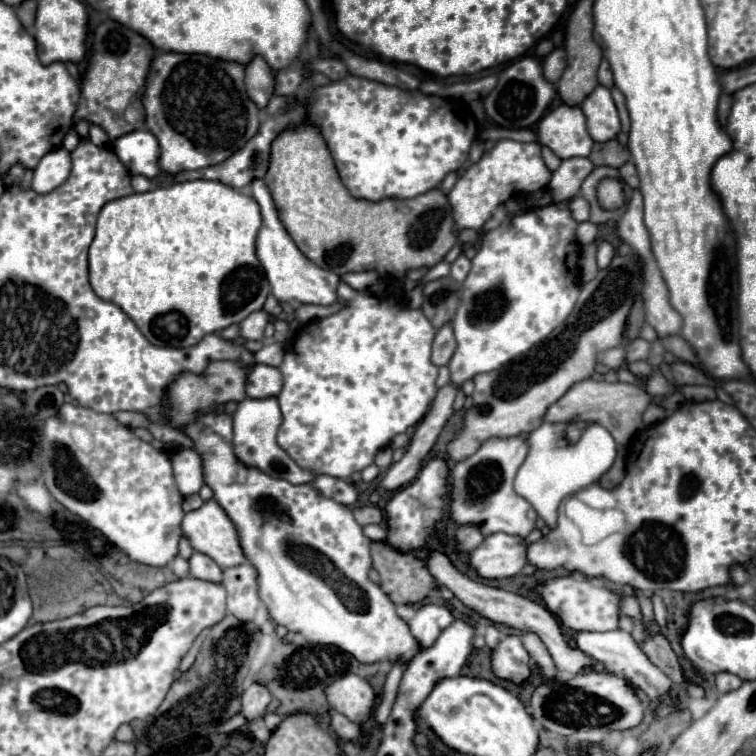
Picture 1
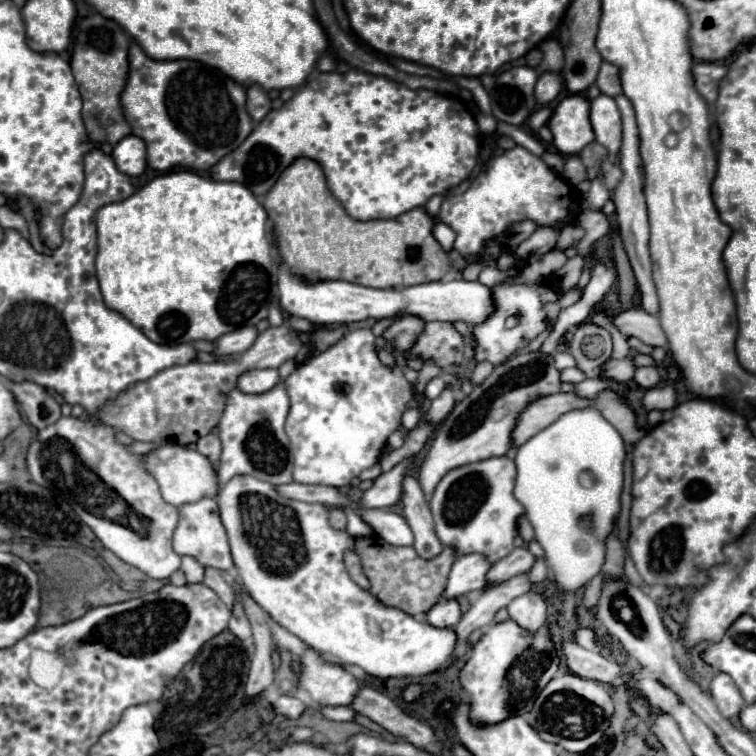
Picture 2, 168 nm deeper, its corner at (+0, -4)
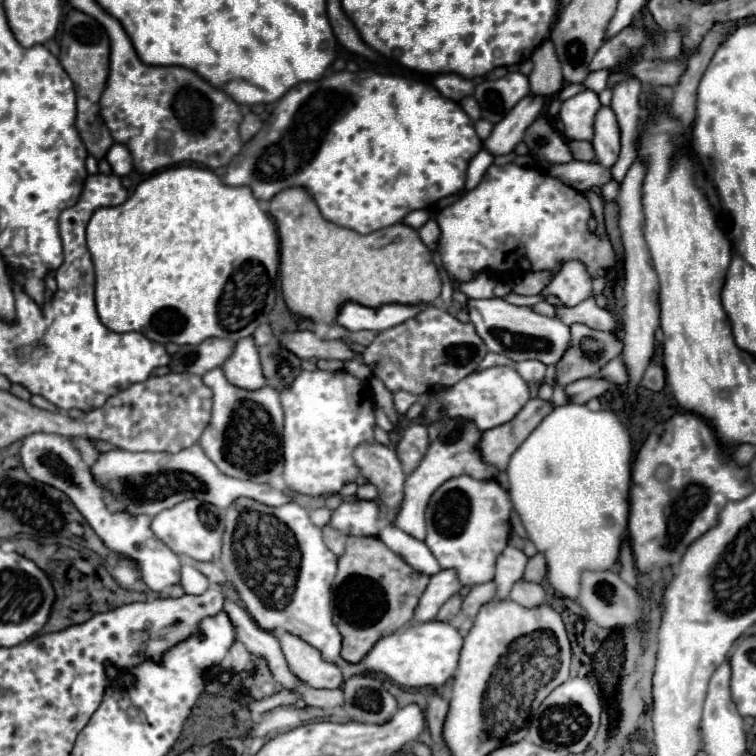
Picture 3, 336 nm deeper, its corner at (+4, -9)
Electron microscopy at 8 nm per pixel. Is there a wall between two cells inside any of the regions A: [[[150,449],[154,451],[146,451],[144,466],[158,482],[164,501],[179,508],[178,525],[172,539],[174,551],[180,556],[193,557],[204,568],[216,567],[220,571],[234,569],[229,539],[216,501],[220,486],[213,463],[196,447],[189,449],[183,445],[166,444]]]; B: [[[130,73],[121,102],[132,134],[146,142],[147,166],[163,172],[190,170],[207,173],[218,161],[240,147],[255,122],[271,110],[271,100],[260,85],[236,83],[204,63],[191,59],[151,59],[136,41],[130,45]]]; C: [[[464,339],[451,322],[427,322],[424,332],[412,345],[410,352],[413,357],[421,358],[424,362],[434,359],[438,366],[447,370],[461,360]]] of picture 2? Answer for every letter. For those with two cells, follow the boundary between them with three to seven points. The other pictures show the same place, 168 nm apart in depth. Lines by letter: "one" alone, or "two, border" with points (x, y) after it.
A: two, border (215, 498), (205, 496), (194, 502), (181, 504), (178, 507)
B: two, border (247, 87), (245, 89), (245, 108), (249, 117), (254, 122)
C: one

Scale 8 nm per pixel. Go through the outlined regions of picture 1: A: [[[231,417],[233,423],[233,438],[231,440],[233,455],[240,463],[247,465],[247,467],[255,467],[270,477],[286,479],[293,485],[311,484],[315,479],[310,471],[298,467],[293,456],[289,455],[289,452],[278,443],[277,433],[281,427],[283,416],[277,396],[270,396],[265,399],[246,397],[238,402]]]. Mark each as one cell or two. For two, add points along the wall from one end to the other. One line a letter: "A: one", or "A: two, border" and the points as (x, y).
A: one

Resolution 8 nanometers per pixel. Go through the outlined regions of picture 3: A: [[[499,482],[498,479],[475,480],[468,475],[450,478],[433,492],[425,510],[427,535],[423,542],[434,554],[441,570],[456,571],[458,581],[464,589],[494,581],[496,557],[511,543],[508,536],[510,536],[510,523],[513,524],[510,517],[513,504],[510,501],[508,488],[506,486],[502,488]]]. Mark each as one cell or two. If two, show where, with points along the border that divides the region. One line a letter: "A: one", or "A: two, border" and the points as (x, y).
A: one

